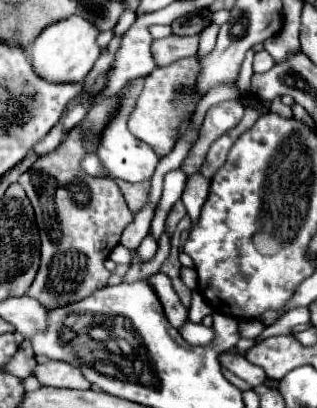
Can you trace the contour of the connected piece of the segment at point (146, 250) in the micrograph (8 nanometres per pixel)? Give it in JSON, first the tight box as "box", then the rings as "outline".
{"box":[134,232,158,262],"outline":[[[152,232],[140,242],[140,246],[134,250],[134,254],[138,256],[138,260],[140,262],[150,262],[152,258],[154,258],[154,254],[156,254],[156,250],[158,250],[158,240],[152,236]]]}

